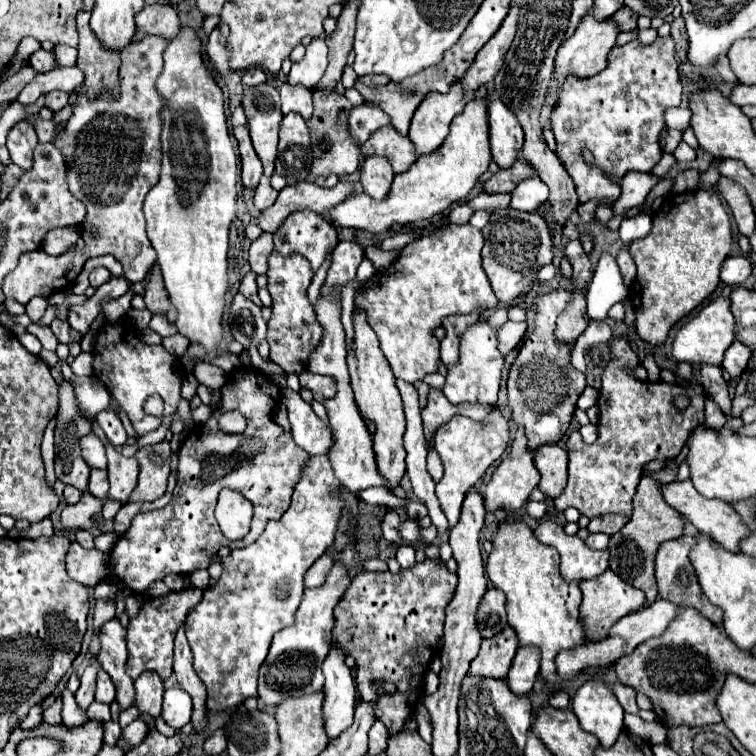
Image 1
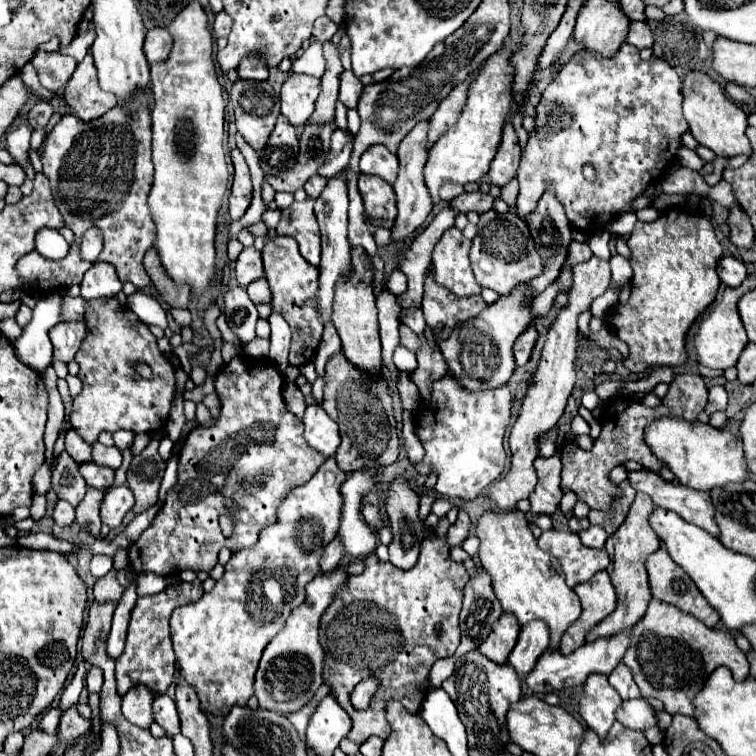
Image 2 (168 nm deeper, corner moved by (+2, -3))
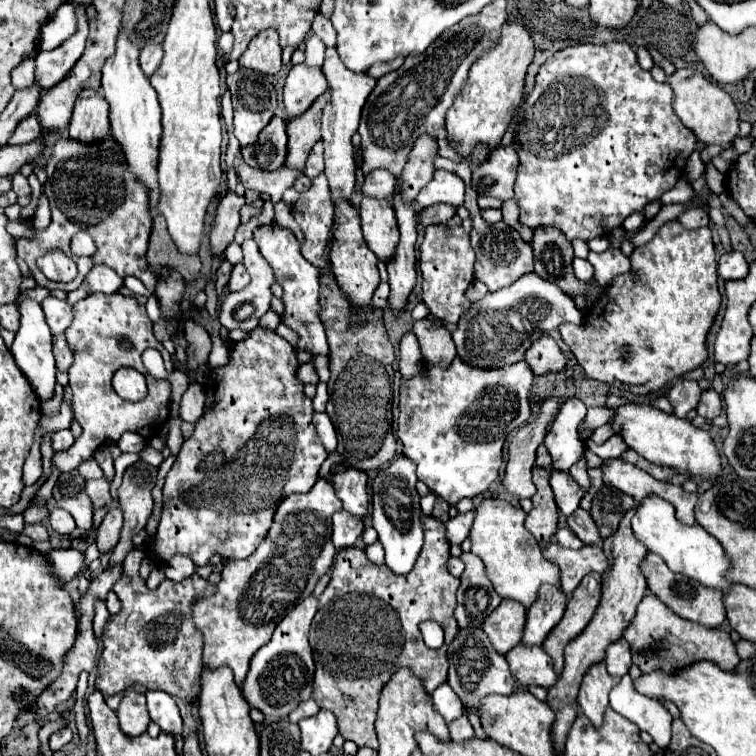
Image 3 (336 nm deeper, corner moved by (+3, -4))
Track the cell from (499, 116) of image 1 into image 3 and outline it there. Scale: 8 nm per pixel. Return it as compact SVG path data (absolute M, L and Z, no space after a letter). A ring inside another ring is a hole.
M512 146L496 148L490 158L472 168L472 188L480 196L492 196L502 202L514 198L514 180L518 168L518 154Z

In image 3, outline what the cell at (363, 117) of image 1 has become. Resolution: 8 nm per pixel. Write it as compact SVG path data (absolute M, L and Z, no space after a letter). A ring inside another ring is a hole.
M314 144L314 148L310 150L310 156L306 160L306 168L304 174L308 178L316 178L320 172L324 172L324 158L322 158L322 144Z

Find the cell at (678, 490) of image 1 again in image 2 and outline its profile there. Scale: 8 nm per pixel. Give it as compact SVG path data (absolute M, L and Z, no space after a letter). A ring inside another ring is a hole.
M631 471L629 481L635 491L647 493L653 499L655 507L669 509L685 521L707 529L713 537L719 537L719 527L715 523L715 505L707 493L665 481L653 471Z

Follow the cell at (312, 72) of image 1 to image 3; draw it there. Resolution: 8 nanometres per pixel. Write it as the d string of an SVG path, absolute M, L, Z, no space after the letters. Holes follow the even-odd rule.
M318 36L308 38L306 40L306 64L308 66L322 66L324 50L326 50L326 44Z

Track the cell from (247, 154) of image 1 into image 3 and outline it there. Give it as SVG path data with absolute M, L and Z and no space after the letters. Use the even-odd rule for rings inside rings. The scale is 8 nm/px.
M228 192L218 208L216 208L216 218L210 230L210 252L214 256L222 254L228 244L234 242L234 232L240 224L240 208L246 204L246 200L234 192Z

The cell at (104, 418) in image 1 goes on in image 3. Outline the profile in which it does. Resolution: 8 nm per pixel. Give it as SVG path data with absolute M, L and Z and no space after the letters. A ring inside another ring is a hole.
M126 432L122 434L122 438L118 440L118 446L122 452L134 452L134 454L140 454L146 446L146 440L140 436L140 434L134 434L134 432Z

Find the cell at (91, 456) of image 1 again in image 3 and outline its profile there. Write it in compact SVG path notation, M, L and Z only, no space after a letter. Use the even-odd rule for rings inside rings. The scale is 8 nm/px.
M58 430L52 434L52 448L54 450L68 450L74 444L74 436L70 430Z

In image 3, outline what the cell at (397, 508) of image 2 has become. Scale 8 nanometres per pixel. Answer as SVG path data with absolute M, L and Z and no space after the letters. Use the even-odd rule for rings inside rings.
M398 456L386 468L376 470L376 478L372 480L372 526L378 532L378 540L386 550L386 566L394 574L408 574L414 566L420 548L422 548L422 528L420 528L420 496L416 492L416 464Z

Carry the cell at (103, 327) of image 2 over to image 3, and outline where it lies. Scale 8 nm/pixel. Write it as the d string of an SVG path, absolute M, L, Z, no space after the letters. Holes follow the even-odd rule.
M92 294L74 308L74 320L70 328L66 328L66 340L68 346L74 352L74 364L68 370L70 376L70 388L72 388L72 402L74 402L74 418L82 426L82 436L66 450L66 452L54 452L52 454L52 464L60 472L72 472L78 468L80 462L92 458L92 454L110 444L118 442L124 432L138 432L144 438L156 436L162 426L168 422L168 412L170 412L170 382L168 380L158 380L150 376L142 364L142 352L146 348L156 348L166 364L166 370L172 368L172 358L168 350L154 338L152 334L152 322L146 314L146 306L140 304L134 296L122 296L122 294ZM126 336L134 344L132 350L124 352L118 346L118 340ZM118 368L136 368L146 376L148 382L148 396L140 402L128 402L120 398L114 388L112 388L112 376Z

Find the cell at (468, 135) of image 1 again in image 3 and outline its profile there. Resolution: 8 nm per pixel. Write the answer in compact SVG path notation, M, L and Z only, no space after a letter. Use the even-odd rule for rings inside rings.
M506 22L502 26L502 36L490 52L484 52L470 68L468 80L454 98L454 104L450 106L446 114L446 128L448 128L448 140L456 146L456 150L464 156L464 160L470 158L470 152L478 142L488 144L490 148L496 148L508 128L508 124L514 118L516 108L522 102L524 84L526 84L526 72L534 58L534 42L526 28L516 22Z

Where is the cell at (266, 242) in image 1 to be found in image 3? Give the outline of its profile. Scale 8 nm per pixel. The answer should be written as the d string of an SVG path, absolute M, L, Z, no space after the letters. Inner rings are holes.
M236 264L232 268L232 276L230 276L230 282L228 282L228 290L230 292L238 292L242 290L246 284L250 282L250 276L246 274L246 268L242 264Z

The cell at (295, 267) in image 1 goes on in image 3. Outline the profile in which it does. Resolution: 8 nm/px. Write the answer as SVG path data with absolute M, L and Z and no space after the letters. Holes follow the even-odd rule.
M266 224L260 226L254 232L254 240L258 242L258 248L262 256L268 260L268 264L274 268L276 282L284 288L282 302L286 306L286 312L282 314L282 322L290 328L294 328L300 334L300 344L296 346L298 350L310 350L314 354L324 354L328 356L328 340L326 332L322 328L322 322L318 318L318 296L320 296L320 280L318 274L320 270L312 266L300 252L300 244L292 230L276 226L276 224Z

